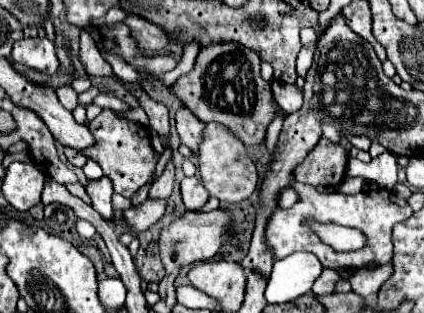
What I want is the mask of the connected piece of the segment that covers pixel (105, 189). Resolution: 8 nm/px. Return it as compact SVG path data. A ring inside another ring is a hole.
M103 177L101 181L93 181L87 185L87 195L91 197L91 205L93 209L97 209L97 213L105 219L105 221L113 221L115 219L115 211L111 207L111 195L113 195L113 185L107 177Z

